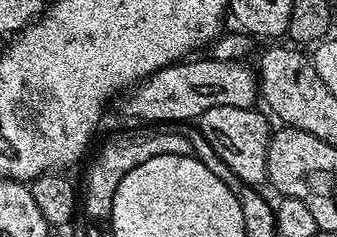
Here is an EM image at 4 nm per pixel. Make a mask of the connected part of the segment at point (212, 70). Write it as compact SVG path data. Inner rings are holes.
M209 57L198 58L173 63L141 80L125 96L127 113L134 119L154 123L150 125L182 125L178 123L186 123L189 119L190 122L197 121L200 113L216 105L236 105L236 109L255 106L260 88L253 66L245 67L247 64L237 59L216 61Z

